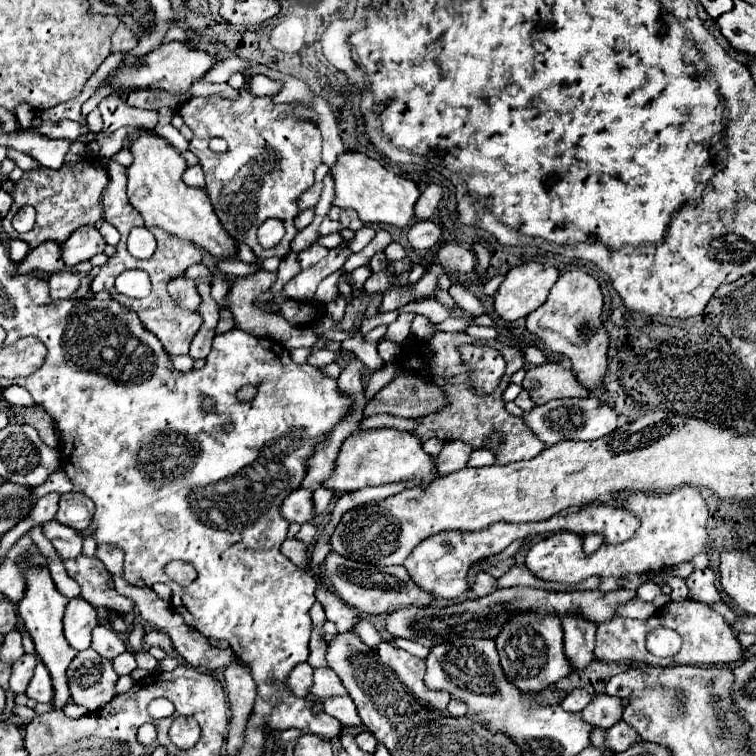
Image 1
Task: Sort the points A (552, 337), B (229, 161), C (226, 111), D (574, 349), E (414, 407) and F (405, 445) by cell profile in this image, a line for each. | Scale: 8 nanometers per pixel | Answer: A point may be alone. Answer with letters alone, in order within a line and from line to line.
A D
B C
E
F

